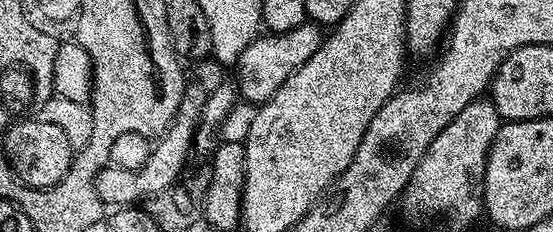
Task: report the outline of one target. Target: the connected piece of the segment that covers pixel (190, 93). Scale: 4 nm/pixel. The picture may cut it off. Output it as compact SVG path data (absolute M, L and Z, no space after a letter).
M186 85L177 114L173 117L173 123L164 134L160 135L161 154L149 150L145 164L137 170L121 169L110 164L96 174L95 188L102 205L109 208L127 208L166 191L180 181L182 177L180 174L187 162L189 152L194 149L194 134L200 124L206 95L206 87Z

